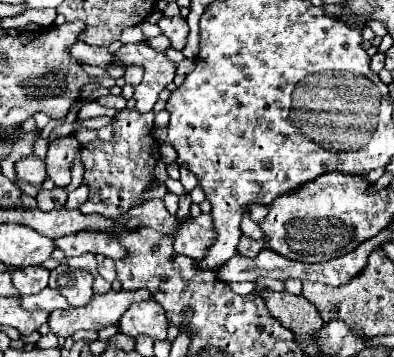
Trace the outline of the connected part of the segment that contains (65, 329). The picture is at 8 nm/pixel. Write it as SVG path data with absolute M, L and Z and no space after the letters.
M146 289L138 291L110 291L104 295L94 295L92 301L78 309L68 311L54 311L50 313L50 331L58 337L72 337L80 329L102 329L108 325L116 325L118 319L124 315L124 309L128 309L132 303L150 299L150 293Z

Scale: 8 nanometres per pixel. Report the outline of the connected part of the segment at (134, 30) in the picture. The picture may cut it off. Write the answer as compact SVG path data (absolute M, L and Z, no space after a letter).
M128 27L128 31L122 33L120 41L126 45L126 43L140 43L140 41L146 41L144 33L140 31L140 27Z

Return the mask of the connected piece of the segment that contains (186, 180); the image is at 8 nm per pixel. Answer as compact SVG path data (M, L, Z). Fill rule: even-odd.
M180 165L180 183L184 185L184 189L186 189L186 193L190 193L196 185L198 185L198 179L196 179L196 175L186 167L186 165Z

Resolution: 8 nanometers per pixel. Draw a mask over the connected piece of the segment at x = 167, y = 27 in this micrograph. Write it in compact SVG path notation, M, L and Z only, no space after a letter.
M178 15L178 17L172 17L172 19L162 17L162 19L158 21L158 27L160 27L162 33L172 41L172 47L174 47L174 49L182 51L182 49L186 47L186 37L188 37L188 33L190 33L186 19L182 19L180 15Z

